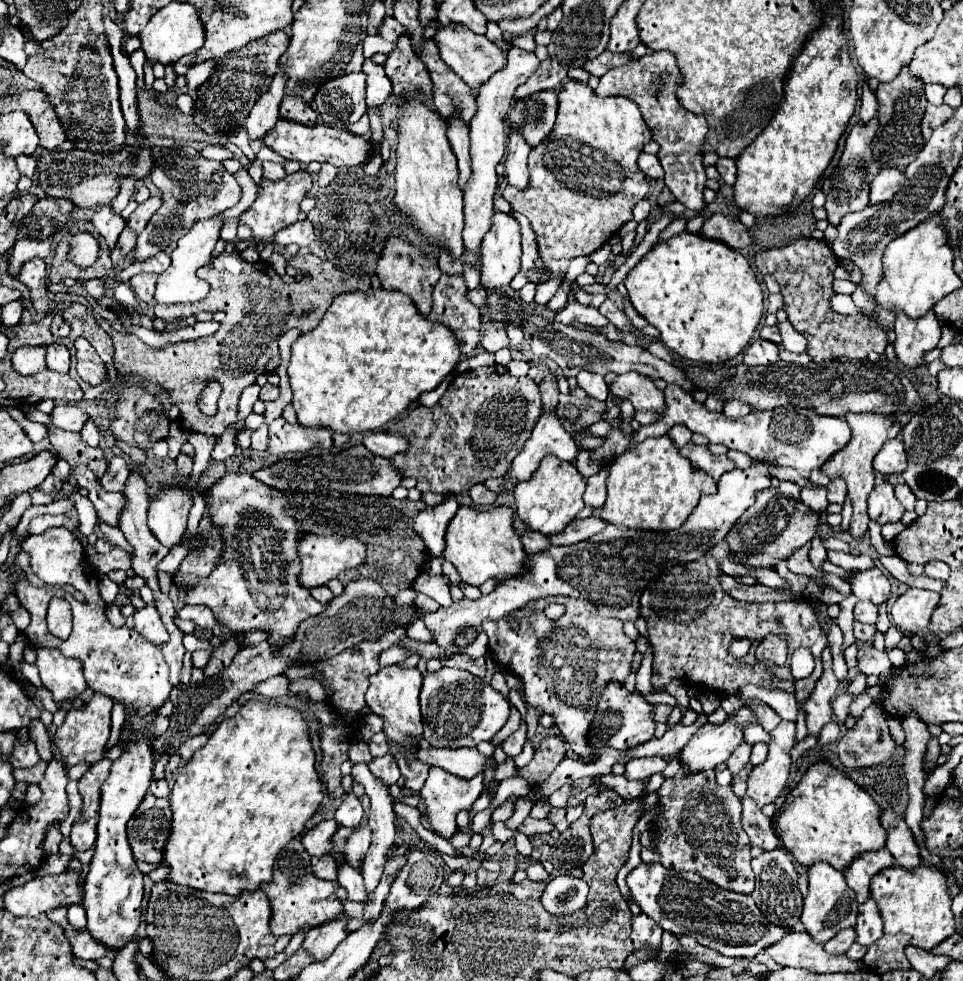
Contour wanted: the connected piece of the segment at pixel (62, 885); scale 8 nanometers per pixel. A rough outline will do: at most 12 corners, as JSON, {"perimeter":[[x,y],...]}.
{"perimeter":[[78,874],[32,878],[4,894],[14,916],[82,902]]}

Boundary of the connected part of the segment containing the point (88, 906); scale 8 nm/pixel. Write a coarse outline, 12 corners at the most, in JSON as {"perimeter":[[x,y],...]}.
{"perimeter":[[148,730],[102,784],[84,882],[90,934],[118,950],[140,924],[142,872],[126,836],[152,782]]}

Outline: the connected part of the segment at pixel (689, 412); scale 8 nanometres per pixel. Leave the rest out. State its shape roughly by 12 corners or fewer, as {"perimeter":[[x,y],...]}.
{"perimeter":[[668,384],[668,412],[636,442],[674,424],[810,478],[850,440],[844,418],[808,408],[732,420]]}

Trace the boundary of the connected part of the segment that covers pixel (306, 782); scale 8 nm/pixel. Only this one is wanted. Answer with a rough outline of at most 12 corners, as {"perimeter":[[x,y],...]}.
{"perimeter":[[246,702],[178,770],[168,878],[272,880],[324,800],[308,718]]}

